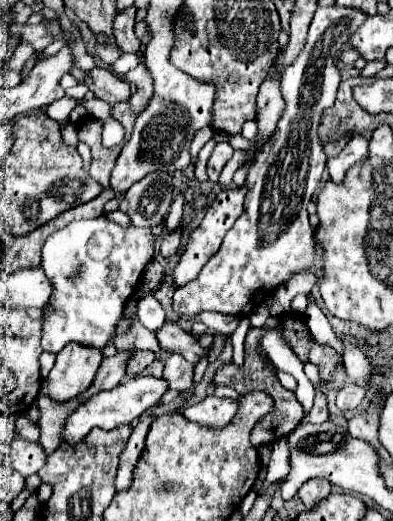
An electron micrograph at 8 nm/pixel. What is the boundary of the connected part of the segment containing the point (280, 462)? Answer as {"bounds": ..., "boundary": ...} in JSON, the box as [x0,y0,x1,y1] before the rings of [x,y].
{"bounds":[257,437,290,495],"boundary":[[[286,437],[272,444],[272,454],[267,464],[267,475],[257,491],[257,495],[264,494],[267,488],[275,481],[283,478],[290,470],[290,446]]]}

